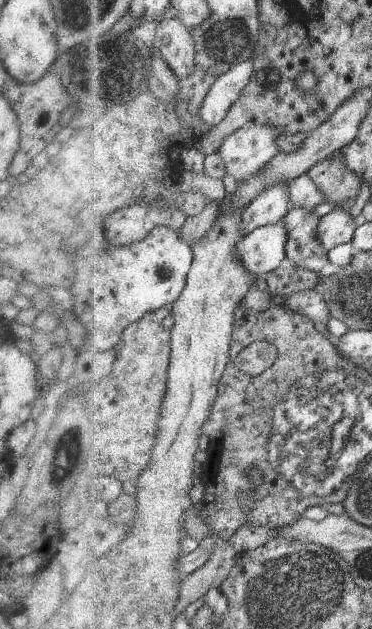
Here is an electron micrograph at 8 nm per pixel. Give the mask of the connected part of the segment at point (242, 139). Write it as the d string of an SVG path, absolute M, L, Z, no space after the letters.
M254 125L239 129L225 139L220 153L228 168L228 174L238 182L251 180L281 154L279 135L282 132L274 125Z

